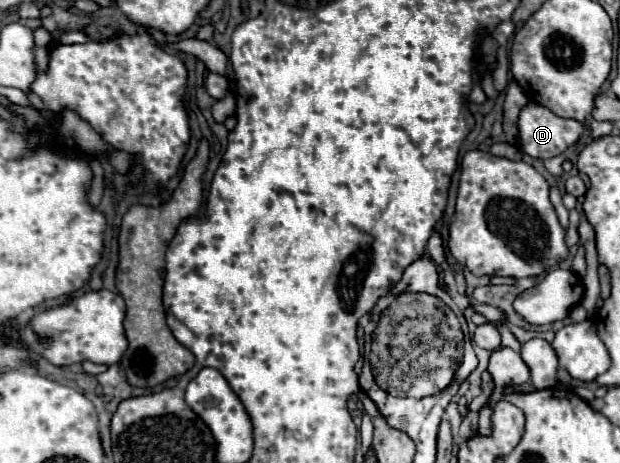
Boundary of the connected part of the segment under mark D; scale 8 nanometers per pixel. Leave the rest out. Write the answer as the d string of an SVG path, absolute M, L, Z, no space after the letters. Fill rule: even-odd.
M529 103L519 115L519 145L537 159L549 159L577 143L583 125L573 119L561 119L543 105Z

